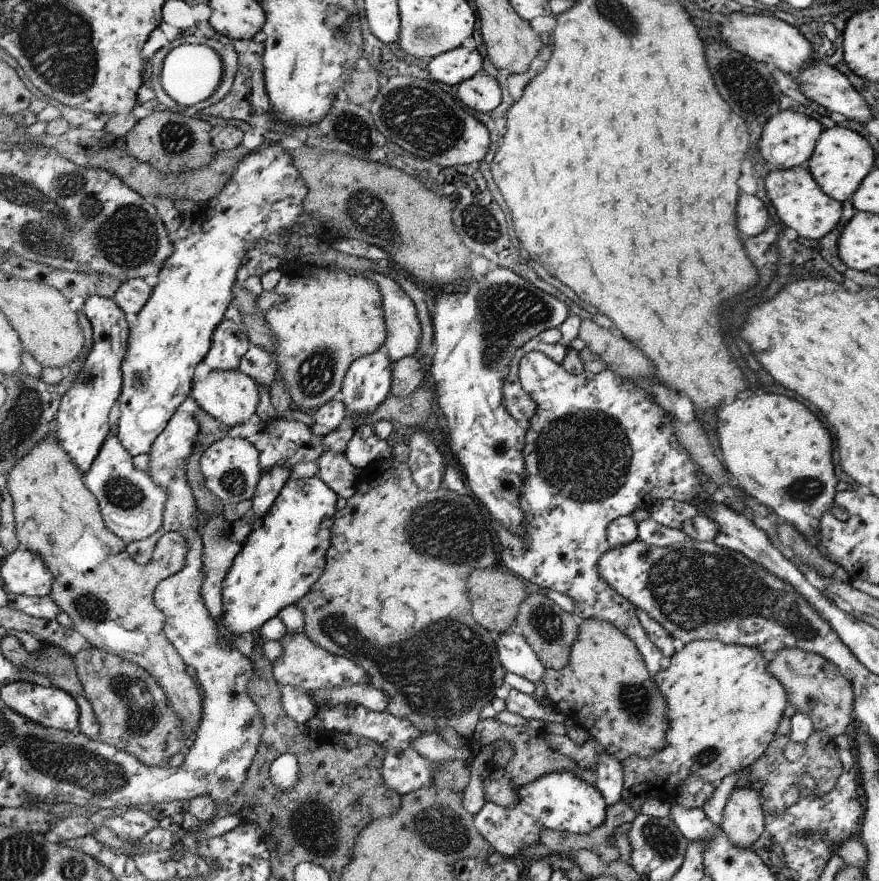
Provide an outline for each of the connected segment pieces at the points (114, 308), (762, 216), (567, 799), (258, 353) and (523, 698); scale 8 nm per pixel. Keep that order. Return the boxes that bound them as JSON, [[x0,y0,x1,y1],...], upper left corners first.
[[57,296,128,474],[738,194,768,236],[475,771,607,859],[238,345,278,388],[505,689,566,722]]

